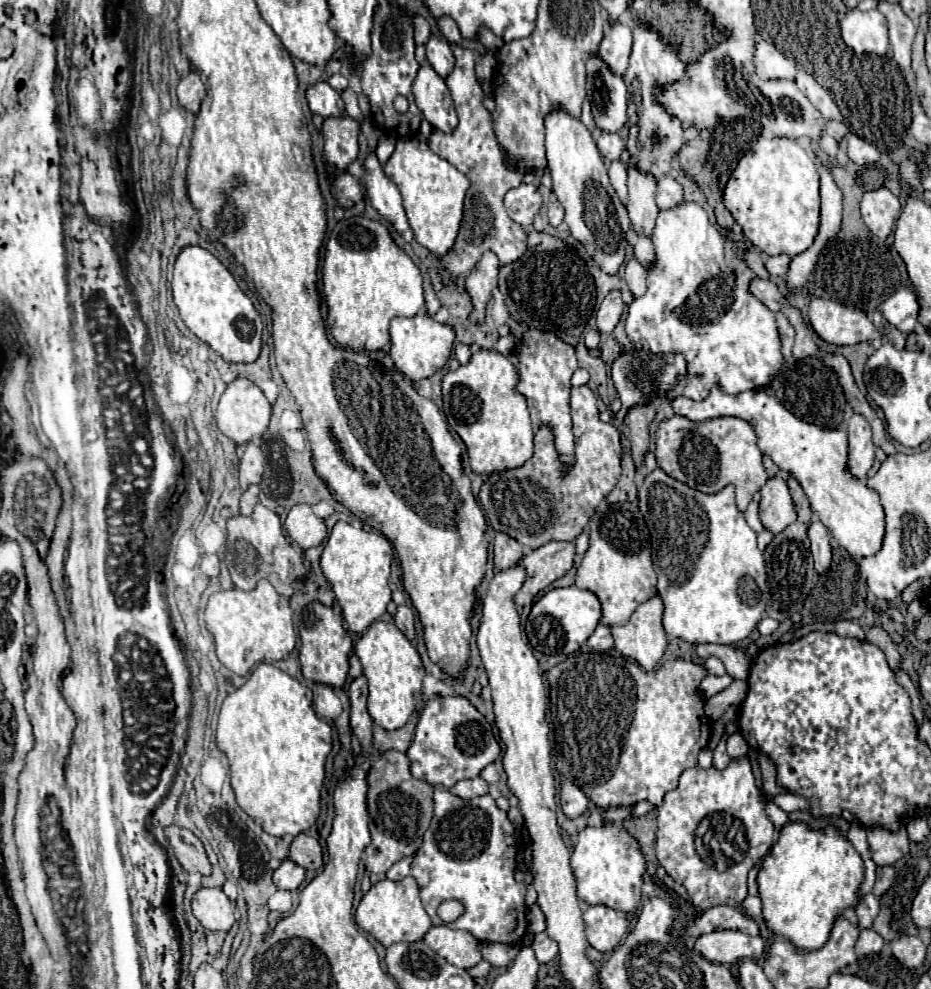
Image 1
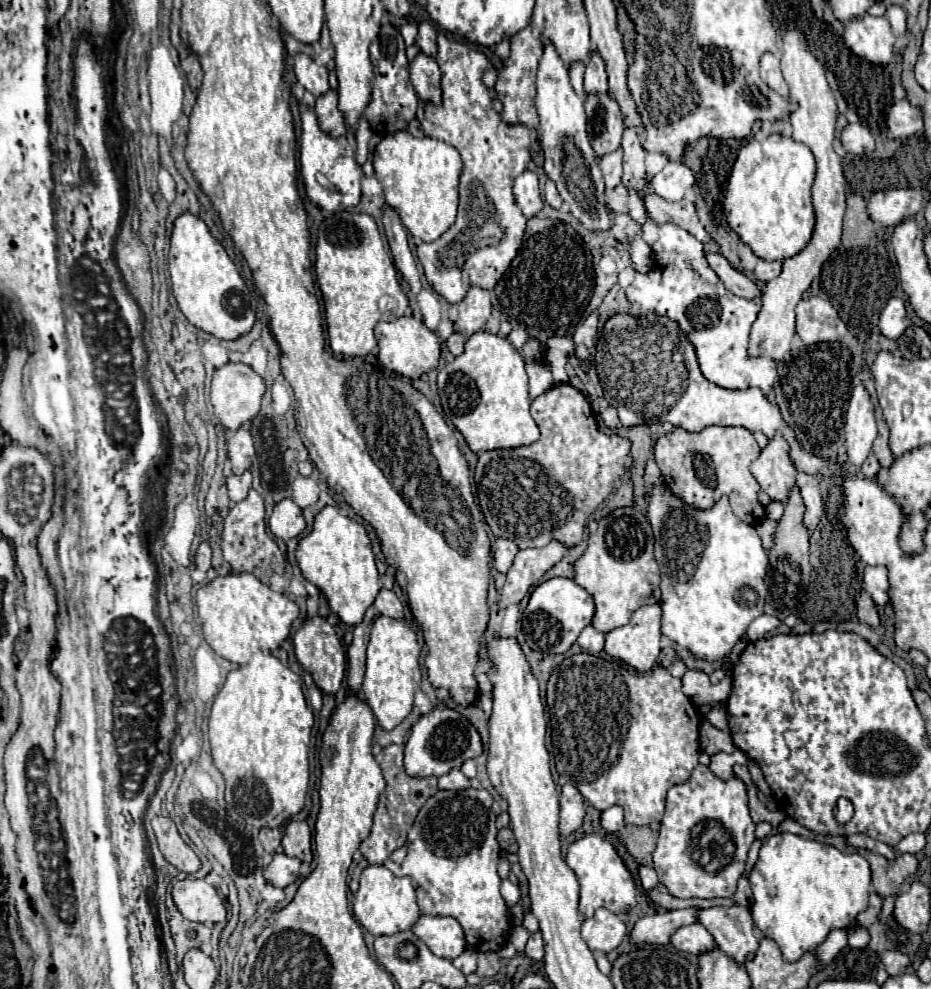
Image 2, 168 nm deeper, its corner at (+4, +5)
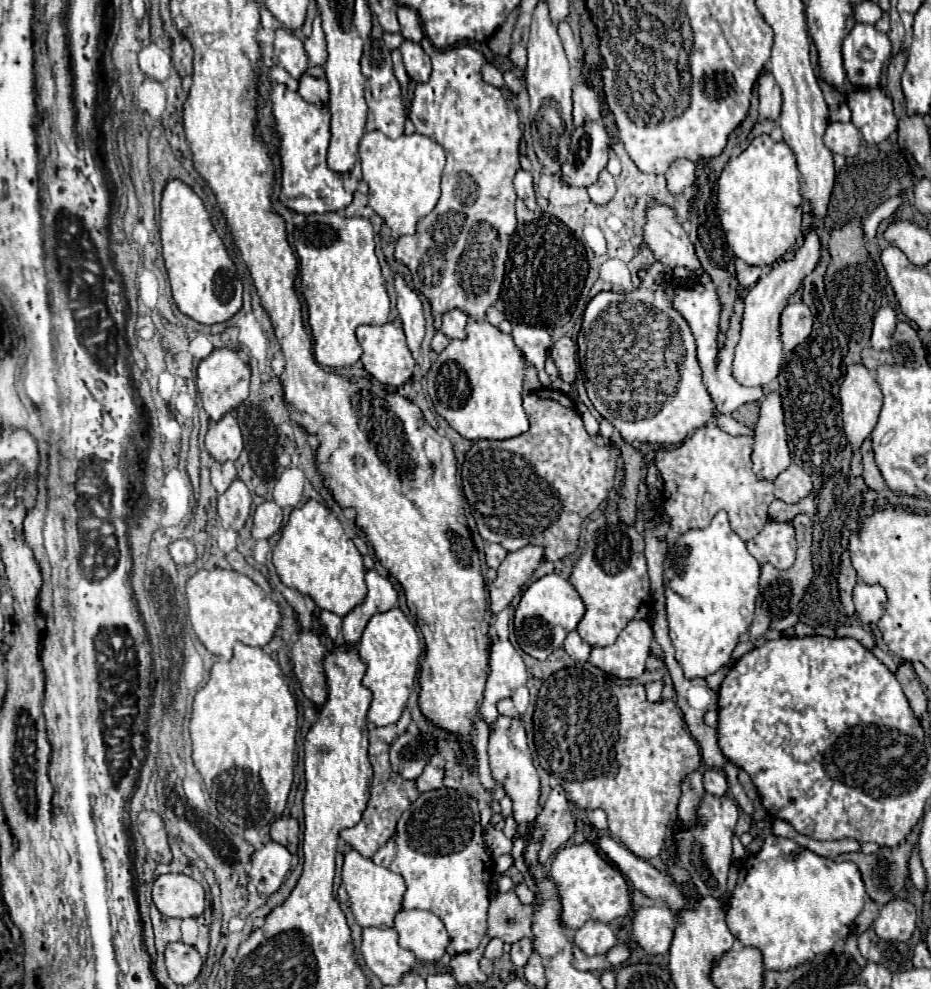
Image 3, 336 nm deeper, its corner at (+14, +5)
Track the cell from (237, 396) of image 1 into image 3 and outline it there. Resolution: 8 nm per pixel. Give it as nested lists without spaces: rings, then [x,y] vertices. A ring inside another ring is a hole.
[[[215,348],[207,358],[203,358],[197,366],[197,390],[199,398],[203,402],[203,408],[207,410],[209,418],[217,422],[223,414],[227,414],[231,408],[237,408],[249,392],[249,366],[237,356],[235,350],[229,348]]]

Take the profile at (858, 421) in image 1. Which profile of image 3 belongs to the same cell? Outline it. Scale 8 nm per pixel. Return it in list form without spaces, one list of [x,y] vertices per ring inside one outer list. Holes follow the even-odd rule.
[[[861,362],[849,364],[839,386],[839,398],[847,442],[853,446],[853,450],[857,450],[877,424],[877,416],[883,404],[881,388]]]

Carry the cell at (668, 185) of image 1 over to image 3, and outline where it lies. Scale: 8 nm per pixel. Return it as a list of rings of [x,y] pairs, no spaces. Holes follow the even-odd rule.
[[[675,160],[673,166],[669,168],[669,172],[665,174],[669,190],[673,194],[679,194],[687,186],[693,186],[695,172],[697,172],[697,164],[695,162],[691,162],[691,160]]]

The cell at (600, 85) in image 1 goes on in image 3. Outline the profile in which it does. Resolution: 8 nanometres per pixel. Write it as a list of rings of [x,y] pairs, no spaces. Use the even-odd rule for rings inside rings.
[[[601,122],[577,128],[571,136],[569,158],[561,166],[563,182],[571,188],[587,188],[597,182],[607,164],[609,146],[609,136]]]

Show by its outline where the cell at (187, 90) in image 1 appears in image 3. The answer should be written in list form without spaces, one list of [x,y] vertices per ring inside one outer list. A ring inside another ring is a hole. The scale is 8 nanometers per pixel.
[[[181,38],[181,42],[173,44],[171,50],[171,62],[175,66],[175,70],[179,72],[179,76],[189,76],[193,72],[191,62],[193,62],[193,48],[189,44],[189,40]]]

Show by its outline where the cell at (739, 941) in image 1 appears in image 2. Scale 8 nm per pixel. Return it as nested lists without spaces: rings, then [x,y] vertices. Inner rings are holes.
[[[691,924],[691,926],[683,926],[679,928],[673,938],[671,944],[677,950],[683,950],[687,954],[705,954],[707,950],[715,948],[715,938],[711,938],[711,932],[703,926],[703,924]]]

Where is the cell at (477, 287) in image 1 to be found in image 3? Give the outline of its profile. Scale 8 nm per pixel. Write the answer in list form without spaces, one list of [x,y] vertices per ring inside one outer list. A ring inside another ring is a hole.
[[[449,310],[449,312],[443,316],[439,330],[441,330],[449,340],[453,340],[453,338],[463,340],[463,338],[465,338],[465,324],[467,324],[467,320],[469,320],[469,318],[467,318],[461,310]]]

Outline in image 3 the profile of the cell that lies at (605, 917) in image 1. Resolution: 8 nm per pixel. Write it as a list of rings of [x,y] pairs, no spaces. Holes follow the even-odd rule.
[[[589,920],[583,928],[579,928],[575,932],[575,940],[573,940],[585,954],[595,956],[595,954],[607,954],[615,944],[617,938],[613,934],[613,930],[597,920]]]

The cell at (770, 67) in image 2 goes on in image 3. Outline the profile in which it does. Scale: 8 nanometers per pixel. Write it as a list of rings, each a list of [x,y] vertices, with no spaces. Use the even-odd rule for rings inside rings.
[[[771,72],[759,78],[759,114],[777,120],[781,114],[781,90]]]

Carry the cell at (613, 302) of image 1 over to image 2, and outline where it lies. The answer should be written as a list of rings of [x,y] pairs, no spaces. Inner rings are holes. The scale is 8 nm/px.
[[[599,314],[587,316],[587,320],[575,330],[575,334],[573,334],[573,340],[577,344],[575,356],[579,360],[585,360],[589,356],[589,350],[595,346],[595,342],[597,342],[597,330],[599,330]]]

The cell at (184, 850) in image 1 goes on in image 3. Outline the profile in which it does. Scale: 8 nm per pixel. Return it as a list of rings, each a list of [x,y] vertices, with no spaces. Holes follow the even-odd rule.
[[[151,810],[139,812],[137,830],[143,836],[143,842],[145,842],[145,848],[147,848],[149,856],[155,862],[169,864],[171,862],[171,850],[169,850],[167,832],[165,832],[161,816],[157,812],[151,812]]]

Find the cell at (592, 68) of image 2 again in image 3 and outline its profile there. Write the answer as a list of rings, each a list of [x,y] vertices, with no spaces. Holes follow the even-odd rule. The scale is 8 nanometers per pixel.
[[[581,80],[573,88],[573,124],[583,126],[585,122],[601,120],[599,114],[599,100],[593,92],[593,88],[585,86]]]

